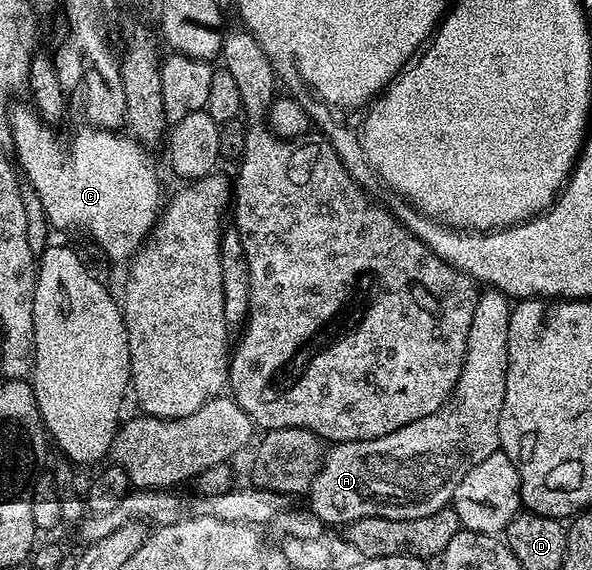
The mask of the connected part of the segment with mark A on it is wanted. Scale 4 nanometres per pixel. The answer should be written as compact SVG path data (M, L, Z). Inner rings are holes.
M489 287L483 288L478 294L478 302L472 311L472 327L468 327L468 347L464 355L464 363L460 375L456 379L456 387L450 393L450 398L446 400L442 406L436 411L432 411L432 415L424 415L424 419L416 419L412 423L408 423L404 427L400 427L396 431L392 431L383 437L376 439L368 439L367 441L340 441L333 446L334 449L325 454L322 459L322 466L316 475L316 479L310 484L310 492L308 494L308 508L310 512L316 514L322 520L323 526L339 525L345 527L356 519L364 519L365 517L383 517L384 519L420 519L424 515L432 515L438 513L441 509L447 508L453 502L454 492L460 483L460 479L464 479L464 475L468 475L468 471L472 471L472 467L476 467L476 463L484 463L484 459L488 459L488 455L499 452L498 444L498 428L500 427L500 411L504 407L504 391L506 390L506 380L508 379L508 323L510 322L510 310L512 308L511 298L501 293L498 289Z

